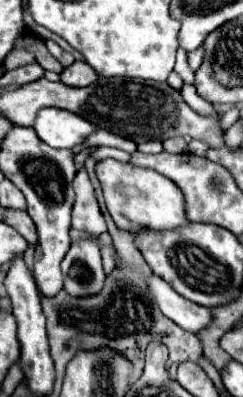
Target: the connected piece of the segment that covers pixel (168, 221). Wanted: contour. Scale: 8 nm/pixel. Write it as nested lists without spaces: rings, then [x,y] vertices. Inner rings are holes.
[[[115,159],[99,161],[95,167],[95,173],[101,181],[107,211],[121,231],[127,231],[127,233],[139,233],[143,229],[173,231],[177,227],[191,223],[185,211],[183,193],[165,175],[153,169],[135,167],[131,163],[121,163]]]

